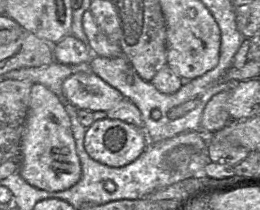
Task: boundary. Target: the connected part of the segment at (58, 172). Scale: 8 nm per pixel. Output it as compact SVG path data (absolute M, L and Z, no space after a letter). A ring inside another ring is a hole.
M33 84L26 123L20 143L19 174L31 186L48 192L64 191L81 178L71 121L58 97L42 84Z

